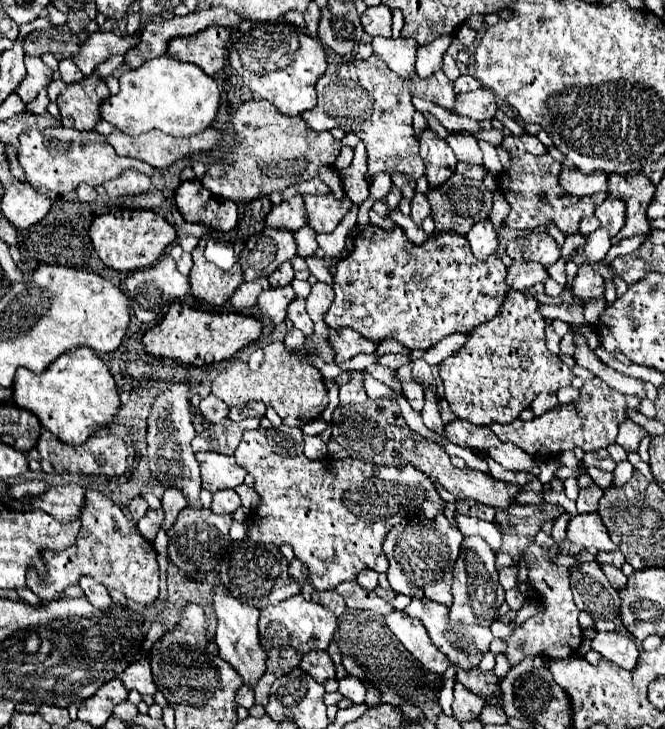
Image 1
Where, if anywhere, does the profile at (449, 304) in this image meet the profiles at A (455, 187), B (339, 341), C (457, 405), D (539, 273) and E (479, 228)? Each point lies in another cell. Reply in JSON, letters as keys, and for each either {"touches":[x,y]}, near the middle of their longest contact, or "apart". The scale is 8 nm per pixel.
{"A":{"touches":[451,229]},"B":{"touches":[357,331]},"C":{"touches":[494,315]},"D":{"touches":[505,279]},"E":{"touches":[472,251]}}

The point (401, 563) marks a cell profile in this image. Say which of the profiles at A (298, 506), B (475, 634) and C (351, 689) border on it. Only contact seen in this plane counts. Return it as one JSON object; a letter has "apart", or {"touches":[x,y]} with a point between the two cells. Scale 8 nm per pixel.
{"A":{"touches":[393,527]},"B":{"touches":[432,600]},"C":"apart"}

